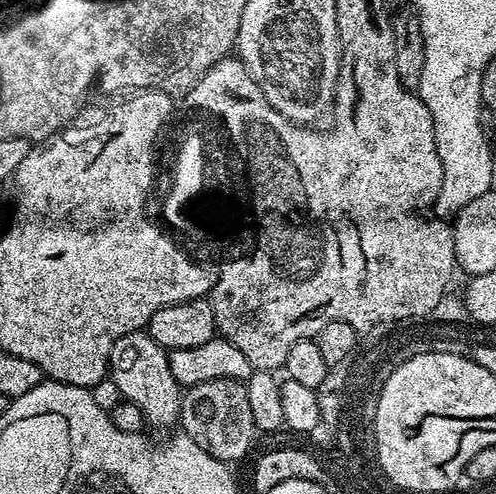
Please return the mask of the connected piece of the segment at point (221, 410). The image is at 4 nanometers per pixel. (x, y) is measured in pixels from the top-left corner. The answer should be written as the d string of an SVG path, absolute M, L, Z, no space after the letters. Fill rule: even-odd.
M214 379L186 389L180 399L179 421L184 435L226 464L245 457L257 437L247 385L235 379Z

